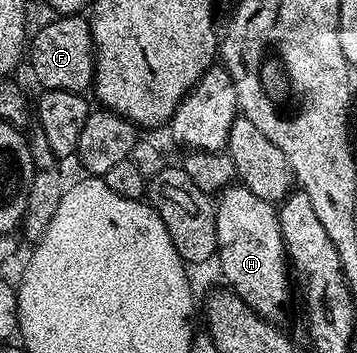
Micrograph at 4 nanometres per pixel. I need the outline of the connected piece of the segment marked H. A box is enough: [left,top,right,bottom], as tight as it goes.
[214,183,292,318]

